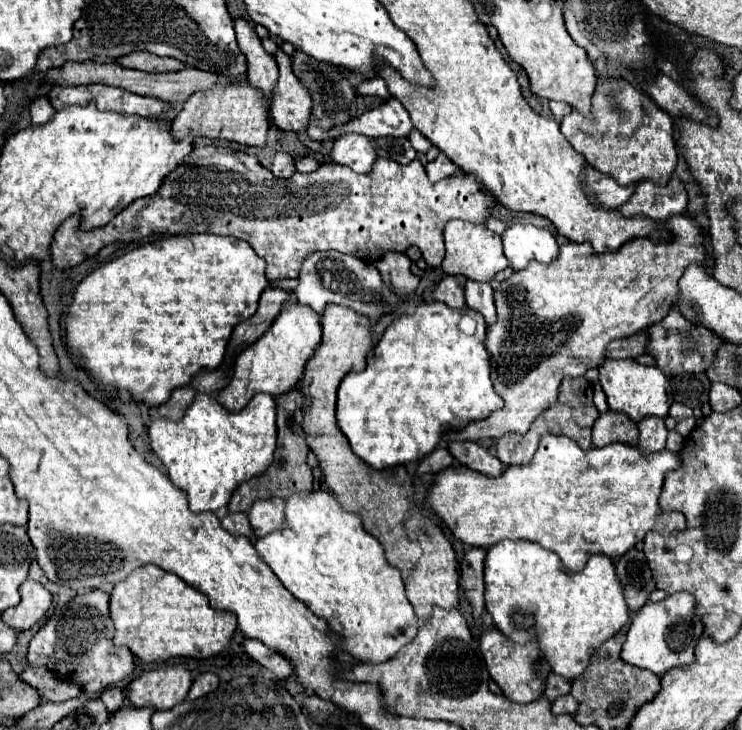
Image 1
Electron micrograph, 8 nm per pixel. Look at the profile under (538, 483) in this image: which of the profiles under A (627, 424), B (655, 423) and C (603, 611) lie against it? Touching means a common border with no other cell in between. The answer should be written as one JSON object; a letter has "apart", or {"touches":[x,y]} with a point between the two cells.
{"A":{"touches":[615,442]},"B":{"touches":[649,452]},"C":{"touches":[553,551]}}

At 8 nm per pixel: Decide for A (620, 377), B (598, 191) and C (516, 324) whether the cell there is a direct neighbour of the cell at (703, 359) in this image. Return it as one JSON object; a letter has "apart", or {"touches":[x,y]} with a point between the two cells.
{"A":{"touches":[662,371]},"B":"apart","C":{"touches":[663,318]}}

